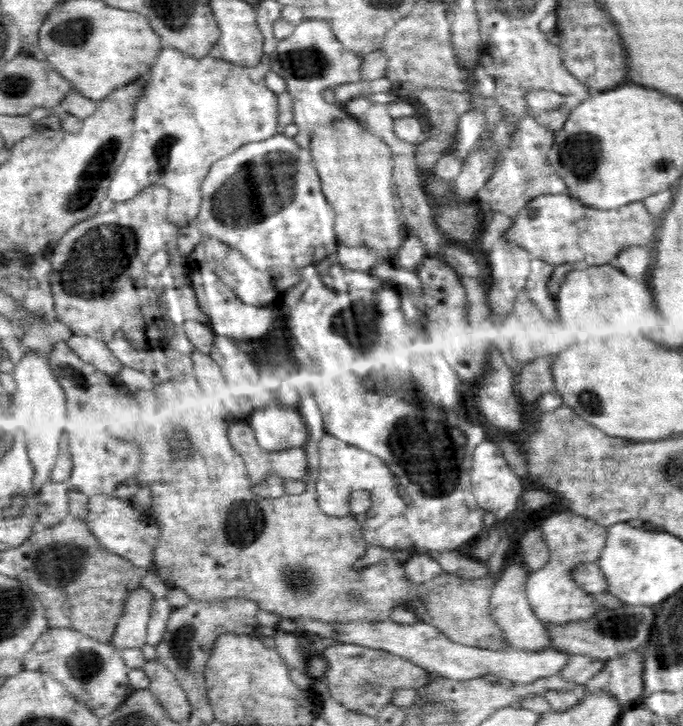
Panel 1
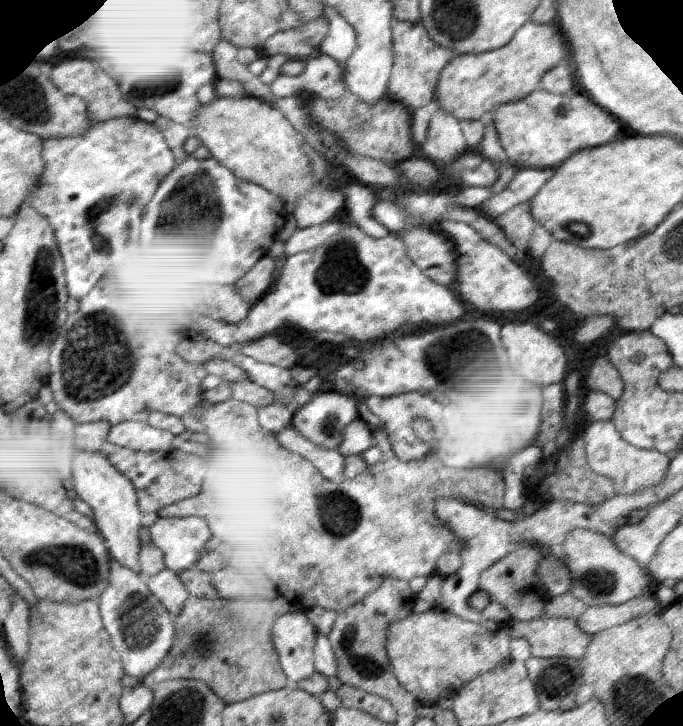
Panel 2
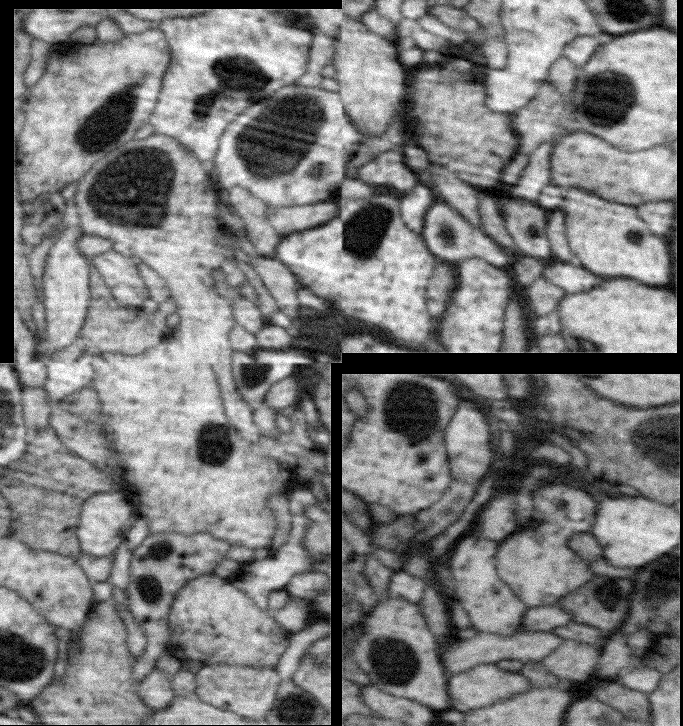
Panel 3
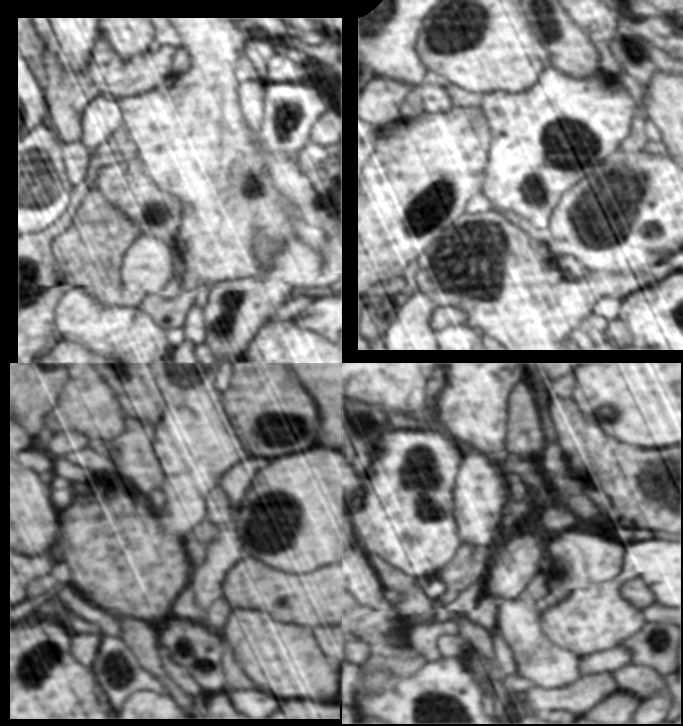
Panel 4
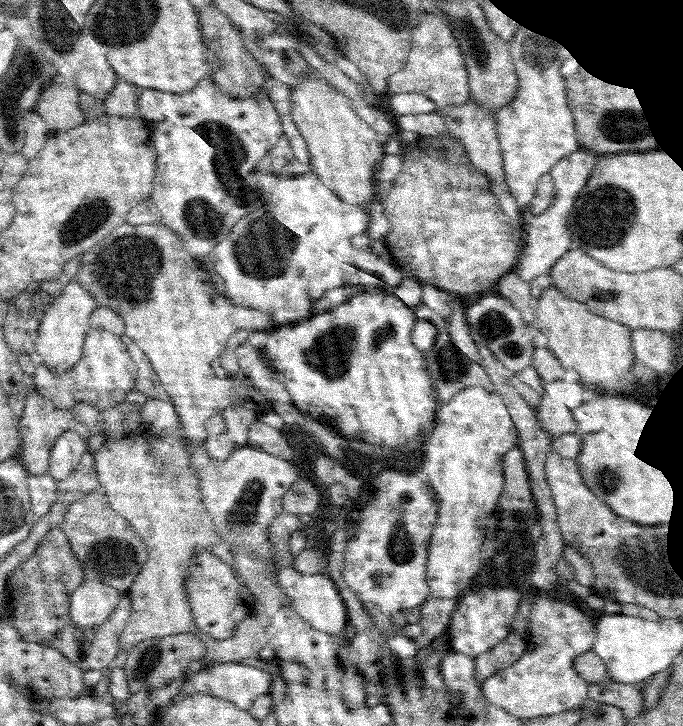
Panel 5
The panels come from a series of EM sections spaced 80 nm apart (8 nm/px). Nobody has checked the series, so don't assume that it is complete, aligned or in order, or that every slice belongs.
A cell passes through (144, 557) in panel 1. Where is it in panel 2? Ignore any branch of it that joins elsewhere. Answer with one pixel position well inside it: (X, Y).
(230, 582)

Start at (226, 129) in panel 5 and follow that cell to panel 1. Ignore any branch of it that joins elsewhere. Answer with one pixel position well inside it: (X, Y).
(194, 112)

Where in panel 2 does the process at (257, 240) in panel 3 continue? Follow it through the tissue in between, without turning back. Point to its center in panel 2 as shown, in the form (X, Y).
(224, 303)

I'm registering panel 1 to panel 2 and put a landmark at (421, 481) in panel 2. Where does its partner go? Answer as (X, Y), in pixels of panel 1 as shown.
(330, 536)

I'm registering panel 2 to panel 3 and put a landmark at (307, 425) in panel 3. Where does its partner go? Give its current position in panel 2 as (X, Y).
(402, 443)

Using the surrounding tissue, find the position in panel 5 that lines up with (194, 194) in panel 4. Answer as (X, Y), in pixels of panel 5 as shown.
(150, 543)

